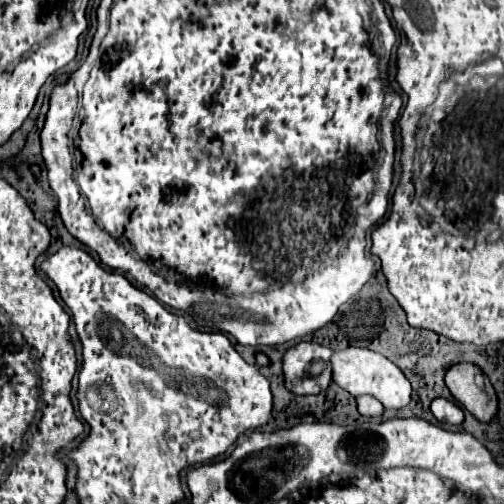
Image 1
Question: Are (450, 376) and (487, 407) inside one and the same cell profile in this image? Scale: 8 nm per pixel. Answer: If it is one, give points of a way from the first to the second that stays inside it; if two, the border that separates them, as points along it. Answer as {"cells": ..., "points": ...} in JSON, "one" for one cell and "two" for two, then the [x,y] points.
{"cells":"one","points":[[468,391]]}

